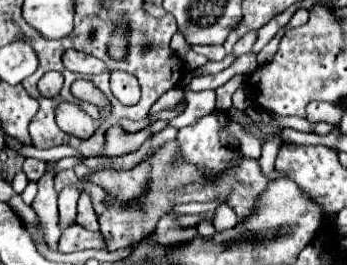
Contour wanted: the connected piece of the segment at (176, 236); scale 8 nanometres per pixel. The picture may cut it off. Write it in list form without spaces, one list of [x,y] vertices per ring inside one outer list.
[[[169,213],[161,217],[156,225],[156,233],[150,237],[150,241],[160,245],[174,245],[174,243],[190,241],[192,237],[195,237],[197,234],[195,227],[183,229],[177,225],[180,216],[182,216],[180,213]]]

